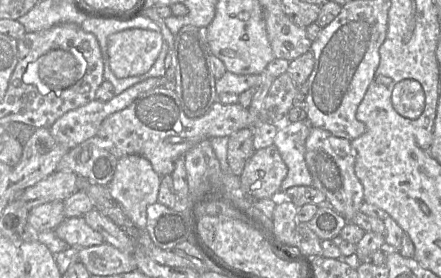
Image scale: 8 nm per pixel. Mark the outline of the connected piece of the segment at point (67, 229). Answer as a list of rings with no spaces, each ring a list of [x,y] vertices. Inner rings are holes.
[[[83,216],[65,218],[53,231],[69,246],[79,249],[104,243],[102,235],[93,230]]]

